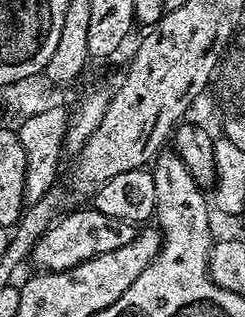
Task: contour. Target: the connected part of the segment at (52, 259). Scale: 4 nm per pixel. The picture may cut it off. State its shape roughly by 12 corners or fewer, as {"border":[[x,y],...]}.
{"border":[[94,206],[59,216],[30,263],[69,270],[133,242],[136,225]]}

